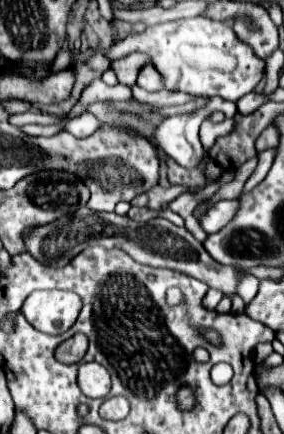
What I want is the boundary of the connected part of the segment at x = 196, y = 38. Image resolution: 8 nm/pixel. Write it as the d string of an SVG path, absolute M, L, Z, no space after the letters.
M205 17L159 23L141 35L127 35L123 41L109 47L105 57L113 63L133 51L143 51L153 57L155 67L167 83L165 89L177 89L189 95L221 97L237 103L243 95L255 91L265 75L265 61L253 55L245 43L239 43L227 23L215 23Z

